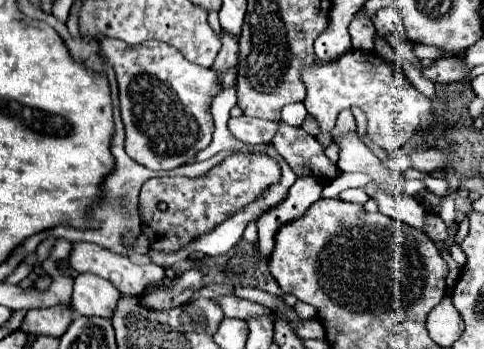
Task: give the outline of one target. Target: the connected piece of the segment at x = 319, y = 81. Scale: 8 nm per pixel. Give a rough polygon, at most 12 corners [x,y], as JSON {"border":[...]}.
{"border":[[349,49],[301,67],[321,139],[337,115],[365,113],[387,153],[435,125],[431,101],[397,63]]}

